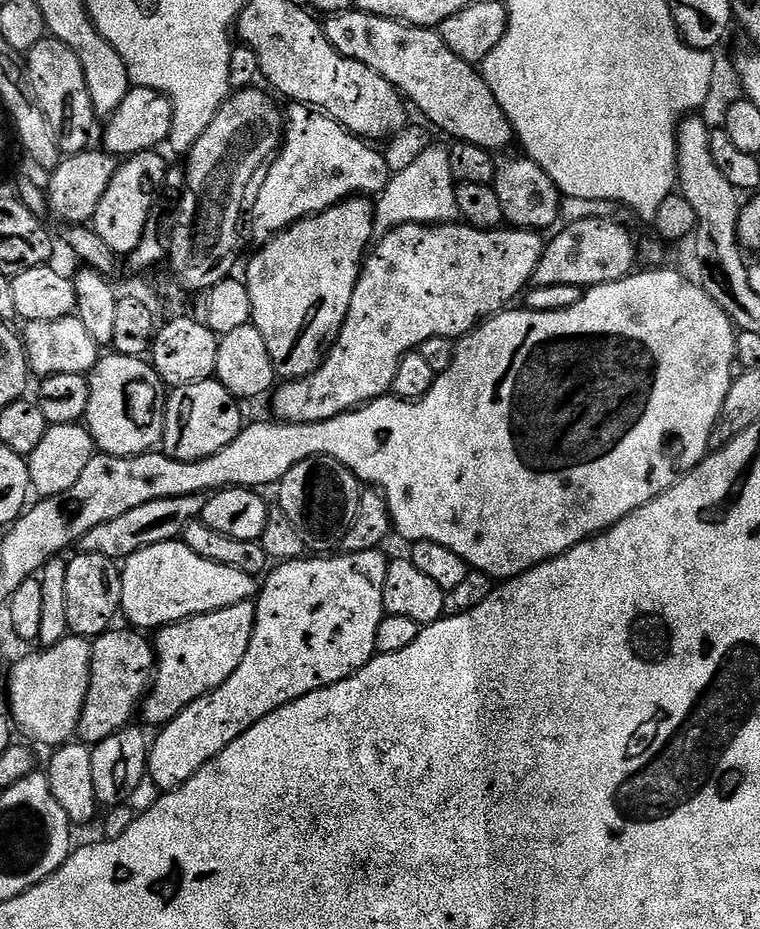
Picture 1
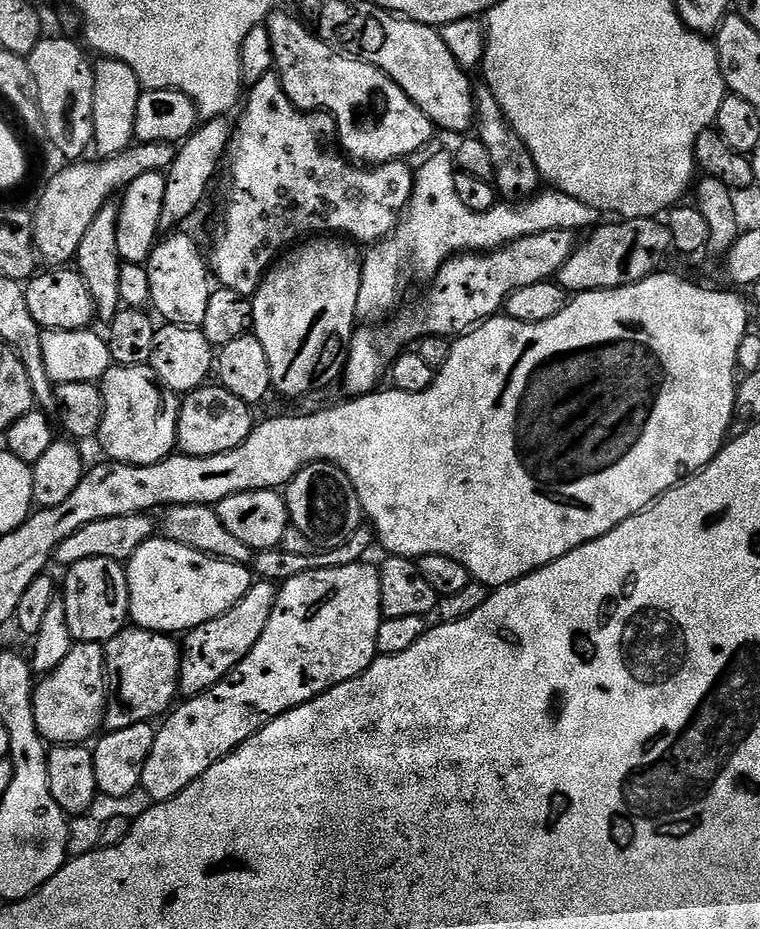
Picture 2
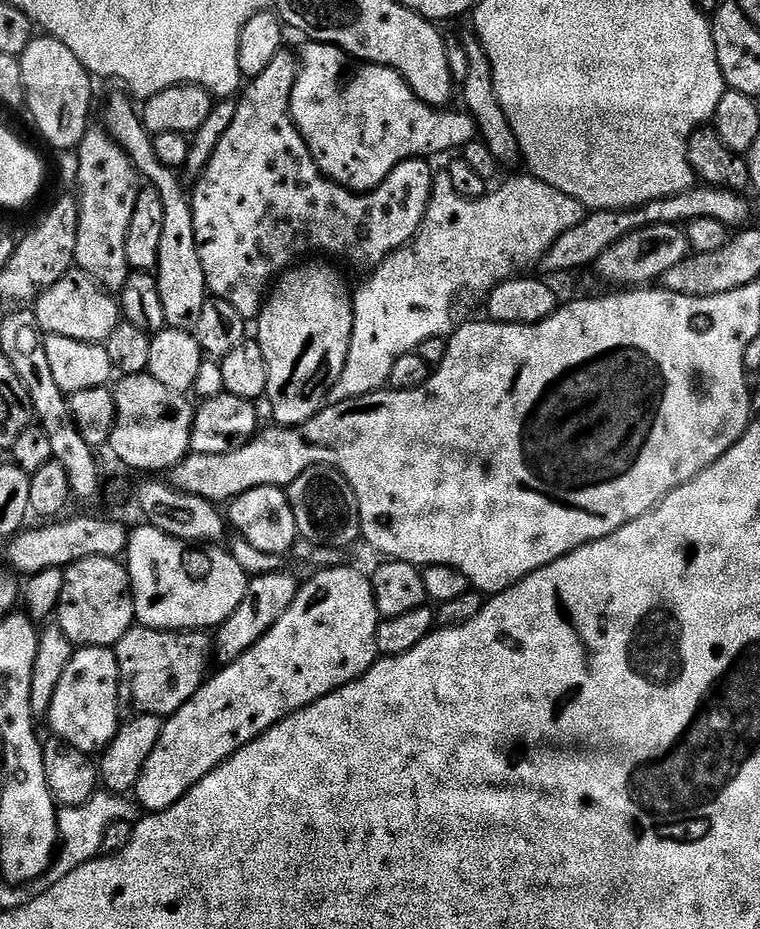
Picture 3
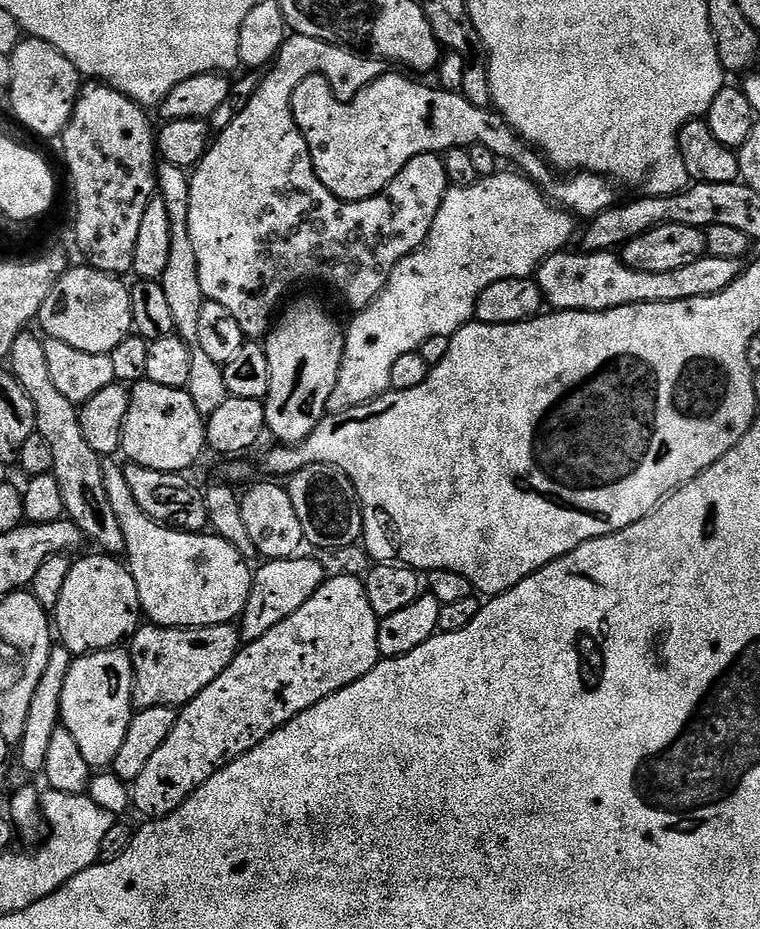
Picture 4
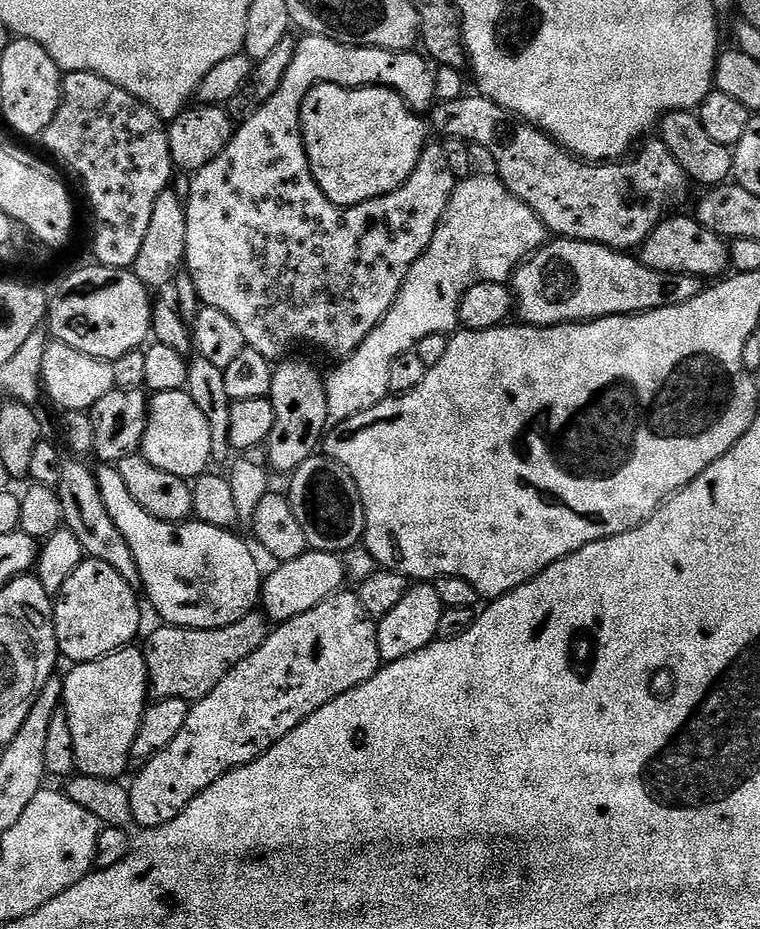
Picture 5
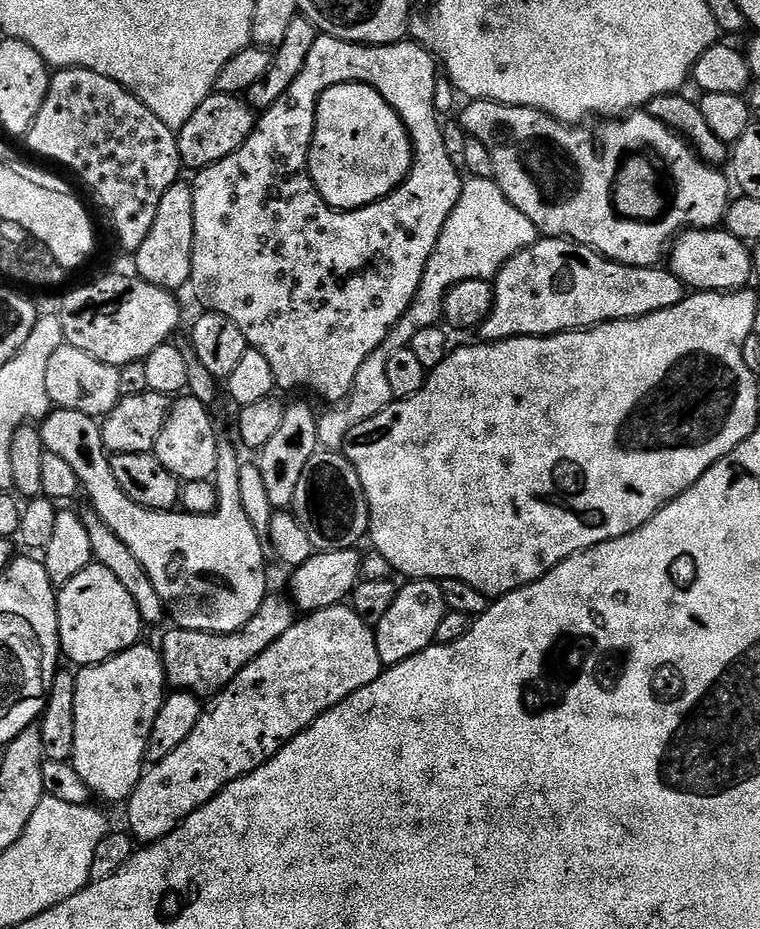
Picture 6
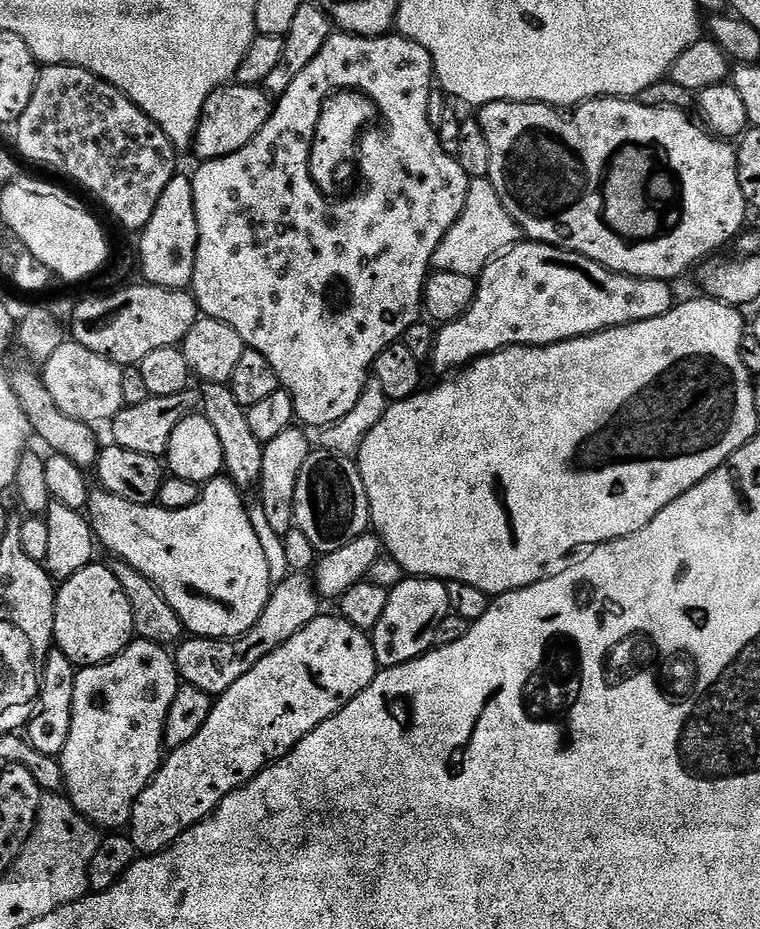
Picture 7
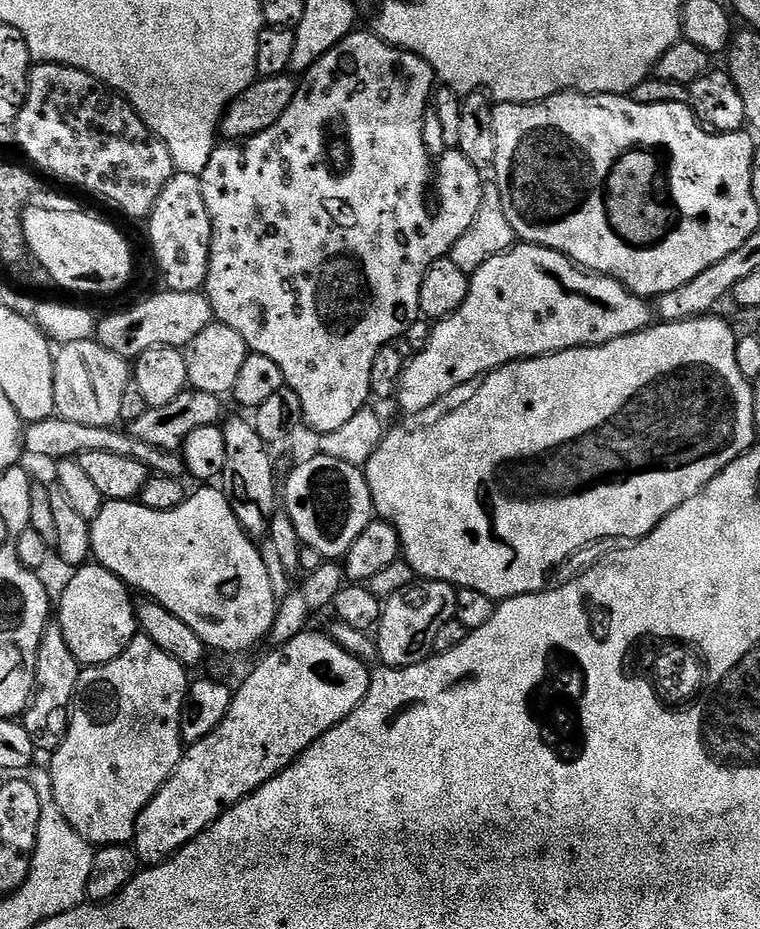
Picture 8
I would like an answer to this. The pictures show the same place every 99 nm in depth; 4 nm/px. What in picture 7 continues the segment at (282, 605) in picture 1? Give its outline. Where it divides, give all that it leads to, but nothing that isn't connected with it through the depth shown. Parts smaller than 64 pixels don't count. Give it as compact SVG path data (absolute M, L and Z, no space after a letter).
M321 614L310 622L290 642L282 642L278 650L266 654L254 670L249 670L223 692L213 703L210 718L206 718L206 726L186 742L186 746L171 749L163 757L160 769L154 778L142 790L142 794L132 804L130 821L130 839L140 856L153 856L166 850L190 826L202 822L217 808L234 790L238 790L246 782L253 780L263 768L280 760L310 730L314 730L326 718L338 714L346 702L358 698L366 686L375 678L378 671L372 637L369 633L358 630L358 626L350 626L339 614L327 616Z

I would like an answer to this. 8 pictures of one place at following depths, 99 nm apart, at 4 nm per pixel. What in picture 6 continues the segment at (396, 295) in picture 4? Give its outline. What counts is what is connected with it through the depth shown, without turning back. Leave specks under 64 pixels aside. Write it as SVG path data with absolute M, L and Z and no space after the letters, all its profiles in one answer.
M465 179L458 206L454 206L450 218L446 218L446 226L442 226L442 234L426 262L414 302L396 323L394 330L390 330L382 346L378 346L378 350L374 350L374 354L362 362L362 370L358 370L354 378L354 386L348 391L346 403L337 403L333 412L317 419L319 447L324 450L343 449L346 434L350 434L354 426L366 422L366 418L374 418L374 414L382 414L382 410L392 404L394 397L386 378L387 359L395 351L409 347L418 330L435 328L443 321L444 303L450 289L458 286L458 282L467 280L492 280L506 261L529 248L537 239L534 222L530 222L530 218L526 218L526 214L522 214L522 210L518 210L518 206L514 206L506 194L502 194L495 179Z

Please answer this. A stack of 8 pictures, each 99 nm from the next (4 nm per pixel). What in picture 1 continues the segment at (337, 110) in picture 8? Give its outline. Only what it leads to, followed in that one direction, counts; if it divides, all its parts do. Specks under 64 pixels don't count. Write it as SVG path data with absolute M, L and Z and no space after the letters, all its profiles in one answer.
M289 103L286 108L286 123L284 125L284 134L279 152L276 153L274 159L267 165L266 171L263 173L262 179L259 181L258 187L254 192L254 199L250 204L250 212L252 208L252 236L259 242L267 242L273 236L280 235L287 228L291 228L294 224L299 224L301 220L307 220L310 216L319 216L322 212L330 212L333 208L351 201L353 198L376 198L380 193L384 192L388 186L390 179L390 171L388 172L388 160L379 152L379 147L373 146L367 139L361 138L355 132L348 131L343 128L337 120L333 120L331 116L323 111L317 110L306 104Z

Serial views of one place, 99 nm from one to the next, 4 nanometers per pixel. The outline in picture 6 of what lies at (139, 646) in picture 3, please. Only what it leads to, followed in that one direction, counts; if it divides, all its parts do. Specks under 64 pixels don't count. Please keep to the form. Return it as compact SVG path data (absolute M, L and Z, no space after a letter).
M287 595L265 596L262 606L258 606L258 614L246 622L237 632L199 632L173 627L173 632L164 636L164 641L158 644L160 657L164 660L164 679L173 689L181 692L193 692L201 698L211 698L221 692L230 681L258 654L270 650L286 630L296 623L297 609Z

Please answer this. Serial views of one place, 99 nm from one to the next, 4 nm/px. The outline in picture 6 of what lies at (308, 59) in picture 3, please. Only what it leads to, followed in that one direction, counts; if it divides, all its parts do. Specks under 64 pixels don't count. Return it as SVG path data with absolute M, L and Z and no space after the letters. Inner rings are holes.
M365 84L330 86L316 107L308 173L318 194L331 208L353 212L386 198L412 169L412 139L402 118ZM468 100L465 105L464 113L458 116L458 123L464 127L464 131L468 133L471 139L482 142L482 146L486 146L486 150L490 150L490 158L494 158L494 170L496 171L494 179L502 190L502 194L506 194L506 198L510 198L510 202L514 202L514 206L518 206L518 210L522 210L522 214L526 214L526 218L530 218L530 222L534 222L537 233L543 234L545 237L557 240L572 240L576 244L594 249L608 260L626 266L655 268L668 256L673 241L681 233L687 232L689 228L715 228L725 223L730 203L730 195L728 196L729 177L727 175L724 177L720 173L723 171L719 167L701 160L684 137L680 136L673 128L668 128L662 122L658 122L658 118L650 118L647 110L637 110L623 118L609 119L605 123L608 125L604 128L603 156L596 149L596 140L587 132L587 127L561 124L553 116L548 116L546 113L533 108L499 104L493 100Z

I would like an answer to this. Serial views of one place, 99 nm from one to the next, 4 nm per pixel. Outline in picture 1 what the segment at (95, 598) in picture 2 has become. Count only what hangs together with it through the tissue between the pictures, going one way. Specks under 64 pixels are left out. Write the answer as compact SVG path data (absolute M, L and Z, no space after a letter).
M80 552L68 560L66 570L66 618L73 636L95 638L113 627L115 616L121 615L121 569L117 561L98 554Z

